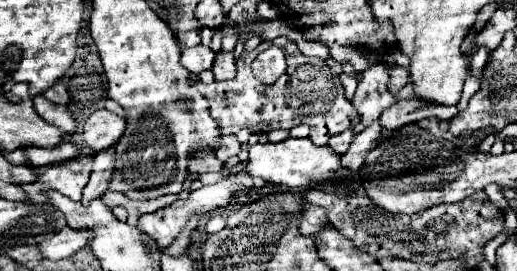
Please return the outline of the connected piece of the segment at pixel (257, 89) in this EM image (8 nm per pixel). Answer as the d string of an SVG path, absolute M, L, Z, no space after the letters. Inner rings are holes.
M262 43L254 51L242 53L242 57L236 61L238 63L238 75L234 79L228 81L215 80L210 84L198 81L195 86L208 99L210 114L214 120L220 123L220 131L224 135L236 133L242 127L248 127L252 133L268 133L276 127L292 129L292 127L304 123L304 119L308 119L310 139L312 139L312 131L318 131L318 133L322 131L322 115L304 117L304 115L308 115L308 107L300 107L300 103L288 103L288 107L284 107L284 99L280 99L280 95L272 95L272 85L258 83L256 77L250 73L250 65L254 61L254 55L258 55L266 47L268 47L268 43Z

